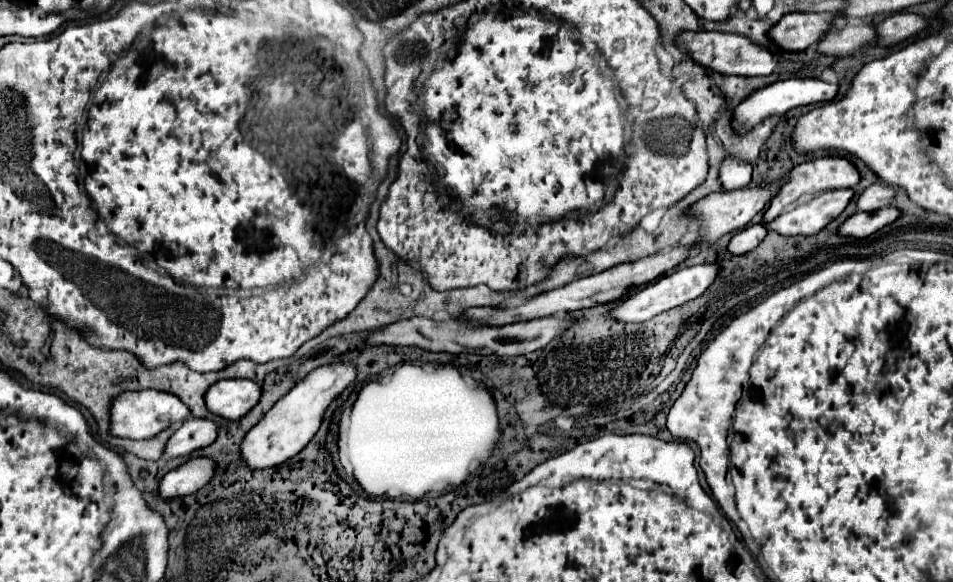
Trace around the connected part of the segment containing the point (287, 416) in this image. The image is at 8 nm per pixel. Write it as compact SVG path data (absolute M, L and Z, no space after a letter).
M334 364L316 368L302 382L298 382L282 400L274 404L274 408L256 426L250 428L250 432L246 432L240 444L240 458L246 470L254 472L276 468L278 464L284 464L286 460L296 456L320 428L326 406L354 380L354 376L356 372L352 364Z

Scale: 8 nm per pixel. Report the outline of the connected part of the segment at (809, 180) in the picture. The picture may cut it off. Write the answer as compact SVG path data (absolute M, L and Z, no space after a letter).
M824 156L824 158L812 158L796 168L792 168L792 172L788 174L788 180L782 184L780 192L772 198L768 210L764 212L764 222L770 222L774 220L786 206L790 206L794 200L798 200L802 194L818 194L818 192L824 192L824 190L836 190L836 188L854 188L860 180L860 174L858 174L858 168L842 158L842 156Z

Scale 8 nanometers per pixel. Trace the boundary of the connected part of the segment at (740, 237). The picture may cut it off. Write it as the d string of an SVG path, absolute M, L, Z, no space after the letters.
M752 224L744 230L740 230L728 244L728 250L732 254L746 254L750 250L754 250L766 236L766 226L764 224Z

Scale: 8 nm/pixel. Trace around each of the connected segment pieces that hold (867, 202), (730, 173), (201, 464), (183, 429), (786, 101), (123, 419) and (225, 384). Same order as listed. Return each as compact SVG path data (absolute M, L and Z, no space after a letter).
M872 184L870 188L864 190L864 194L858 200L858 210L862 212L874 212L880 208L890 206L890 202L894 200L894 188L886 186L886 184Z
M726 158L726 162L720 168L722 190L736 190L750 184L750 176L752 176L750 164L744 164L736 158Z
M194 458L180 468L168 472L158 484L158 498L182 498L198 492L214 476L214 462L210 458Z
M206 418L186 420L170 436L164 448L164 456L176 458L176 456L188 456L192 452L198 452L216 440L216 432L218 432L218 426L212 420L206 420Z
M788 78L788 80L780 80L774 82L766 88L760 88L754 92L754 96L748 96L748 100L744 100L736 112L734 112L734 128L750 128L754 124L758 124L760 120L774 116L774 114L784 114L796 106L808 106L808 104L818 104L818 102L830 102L834 100L838 94L838 84L828 84L822 82L818 78Z
M158 390L122 392L110 404L110 434L118 438L132 438L132 440L152 438L164 428L184 422L188 414L190 414L188 406L168 392L158 392Z
M220 380L206 390L208 412L226 420L240 420L260 398L260 386L252 380Z

